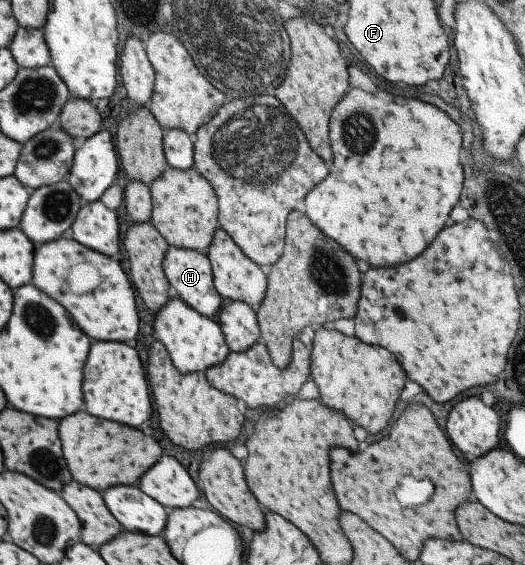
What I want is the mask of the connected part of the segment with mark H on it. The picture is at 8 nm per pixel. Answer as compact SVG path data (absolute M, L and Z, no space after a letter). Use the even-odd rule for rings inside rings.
M167 245L163 259L161 259L161 266L173 295L179 297L189 307L193 307L193 310L199 312L199 314L215 318L216 312L219 311L224 300L213 288L211 266L205 253Z

